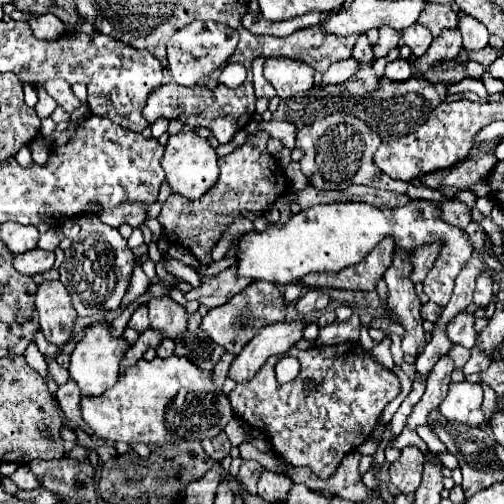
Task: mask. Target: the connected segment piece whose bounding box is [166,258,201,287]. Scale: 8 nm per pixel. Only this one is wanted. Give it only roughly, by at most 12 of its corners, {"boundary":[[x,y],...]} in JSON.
{"boundary":[[170,258],[166,269],[173,275],[190,283],[200,285],[199,274],[190,266]]}

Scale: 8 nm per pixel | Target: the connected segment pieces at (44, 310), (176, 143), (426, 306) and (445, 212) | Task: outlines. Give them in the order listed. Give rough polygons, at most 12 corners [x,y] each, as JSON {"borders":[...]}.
{"borders":[[[58,280],[40,284],[36,310],[50,344],[70,342],[76,310]],[[192,132],[170,136],[160,166],[170,194],[198,200],[218,156]],[[428,301],[420,314],[424,321],[436,322],[443,307]],[[460,200],[438,202],[442,220],[466,228],[470,206]]]}

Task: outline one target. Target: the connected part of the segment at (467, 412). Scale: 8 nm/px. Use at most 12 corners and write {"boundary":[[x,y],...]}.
{"boundary":[[450,382],[448,420],[482,426],[482,386]]}

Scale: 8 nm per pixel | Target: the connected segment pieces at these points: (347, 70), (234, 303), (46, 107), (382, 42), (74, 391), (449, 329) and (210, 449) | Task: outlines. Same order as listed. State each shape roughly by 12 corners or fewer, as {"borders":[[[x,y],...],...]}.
{"borders":[[[354,58],[332,64],[316,86],[342,84],[358,70]],[[252,282],[212,308],[202,330],[238,354],[286,318],[284,294]],[[36,86],[38,118],[48,118],[58,104],[46,94],[44,86]],[[380,28],[378,42],[372,44],[374,58],[384,58],[398,46],[400,32]],[[72,380],[58,388],[60,408],[70,426],[92,434],[80,414],[80,390]],[[456,314],[446,324],[452,344],[472,350],[476,342],[474,316]],[[222,432],[202,446],[216,462],[230,454],[230,440]]]}

